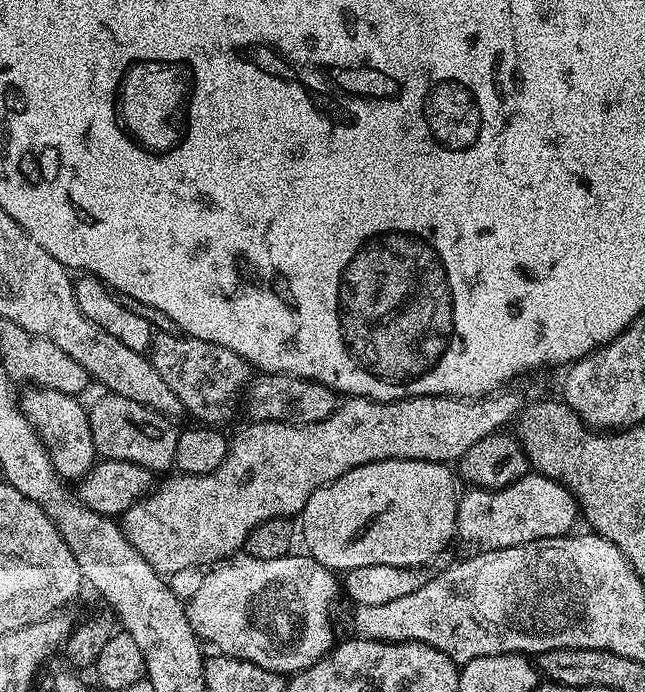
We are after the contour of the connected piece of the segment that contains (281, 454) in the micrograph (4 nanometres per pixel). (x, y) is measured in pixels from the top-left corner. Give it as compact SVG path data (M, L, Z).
M497 390L489 392L486 396L477 396L475 398L461 398L459 396L409 396L407 400L348 398L337 407L334 414L330 414L322 422L314 422L313 424L281 424L278 420L265 420L263 422L249 423L249 428L244 428L236 437L234 435L231 437L228 453L226 454L226 462L222 462L222 466L218 466L218 470L214 470L205 476L169 475L167 478L164 478L169 478L169 480L164 480L161 484L159 481L143 500L138 501L137 504L130 506L124 511L122 517L124 533L128 541L134 546L134 550L138 550L138 554L142 554L142 558L146 558L146 562L150 562L150 566L154 571L161 574L184 572L187 568L194 567L200 559L218 560L216 562L227 561L229 558L235 557L243 549L246 538L250 534L250 530L254 530L254 526L279 516L285 518L299 517L304 511L310 494L314 494L314 490L334 482L339 476L354 470L358 466L369 464L370 462L378 462L379 460L429 460L435 464L448 464L449 462L459 461L460 457L466 454L466 450L470 450L470 446L474 446L474 442L478 442L482 438L492 436L496 432L501 431L505 426L511 425L516 417L520 415L520 410L526 403L525 397L520 397L516 392L504 391L508 390Z

